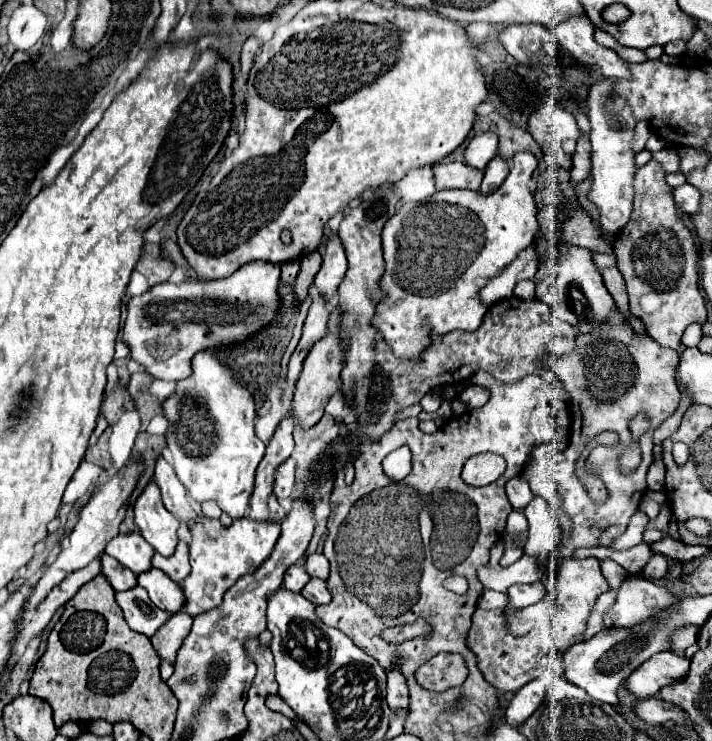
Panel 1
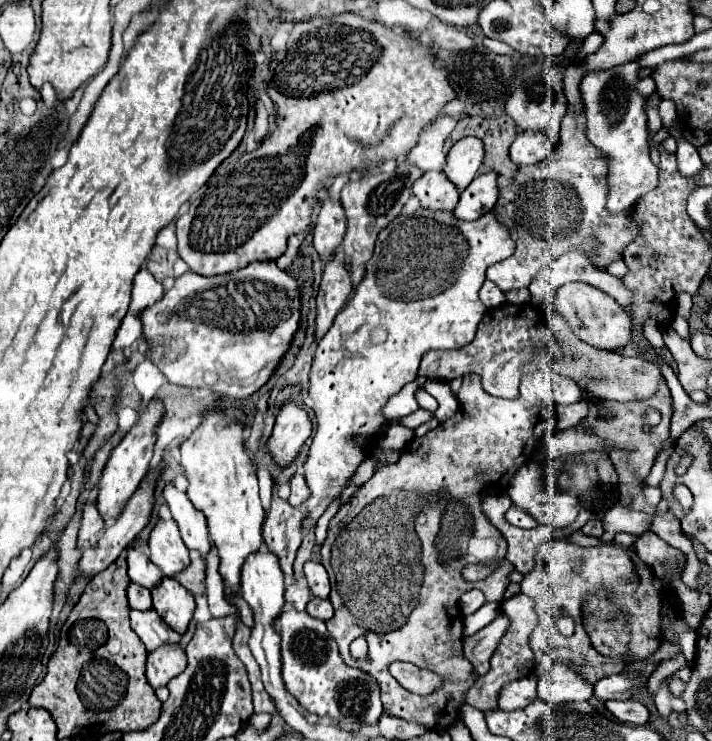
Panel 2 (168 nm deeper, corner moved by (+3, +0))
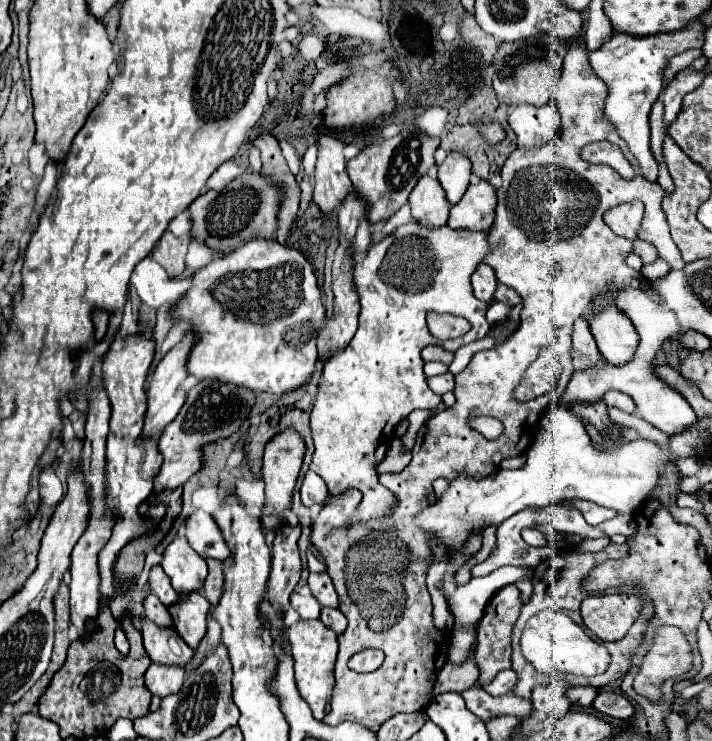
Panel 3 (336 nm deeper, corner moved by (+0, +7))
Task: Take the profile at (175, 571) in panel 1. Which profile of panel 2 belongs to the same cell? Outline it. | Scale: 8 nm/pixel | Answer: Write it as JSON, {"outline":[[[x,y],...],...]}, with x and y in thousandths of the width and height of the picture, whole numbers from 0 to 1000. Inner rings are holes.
{"outline":[[[267,744],[267,762],[247,776],[247,784],[253,784],[256,792],[261,792],[270,803],[287,803],[289,800],[289,757],[281,752],[278,744]]]}

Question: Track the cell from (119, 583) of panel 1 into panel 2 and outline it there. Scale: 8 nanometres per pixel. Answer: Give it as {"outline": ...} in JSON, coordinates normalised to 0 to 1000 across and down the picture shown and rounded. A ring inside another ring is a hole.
{"outline":[[[183,787],[183,792],[180,792],[180,811],[183,811],[185,822],[213,822],[211,795],[202,795],[197,789]]]}

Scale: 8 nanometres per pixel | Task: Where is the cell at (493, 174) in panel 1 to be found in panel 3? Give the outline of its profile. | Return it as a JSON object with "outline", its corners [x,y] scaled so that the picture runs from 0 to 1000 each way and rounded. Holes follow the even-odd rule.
{"outline":[[[664,243],[650,262],[650,267],[633,281],[628,305],[659,308],[659,310],[687,310],[695,297],[698,262],[684,243]]]}

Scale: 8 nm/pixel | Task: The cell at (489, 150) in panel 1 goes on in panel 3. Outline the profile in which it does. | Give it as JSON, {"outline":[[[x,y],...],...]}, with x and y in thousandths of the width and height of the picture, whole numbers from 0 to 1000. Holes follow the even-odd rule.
{"outline":[[[642,202],[631,205],[625,219],[617,224],[614,240],[617,240],[619,251],[625,254],[628,270],[633,275],[642,275],[659,251],[662,216],[650,205],[642,205]]]}

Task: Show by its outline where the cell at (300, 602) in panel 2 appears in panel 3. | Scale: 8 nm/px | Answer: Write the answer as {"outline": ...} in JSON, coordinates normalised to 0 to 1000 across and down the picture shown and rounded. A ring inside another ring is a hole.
{"outline":[[[420,799],[409,802],[409,818],[417,823],[417,829],[426,837],[445,834],[448,823],[451,823],[451,815],[442,810],[442,804],[437,804],[437,802],[420,802]]]}

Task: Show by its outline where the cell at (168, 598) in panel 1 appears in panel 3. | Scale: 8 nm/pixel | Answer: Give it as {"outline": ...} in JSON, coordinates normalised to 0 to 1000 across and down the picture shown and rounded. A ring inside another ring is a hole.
{"outline":[[[282,799],[251,802],[249,812],[237,818],[246,850],[268,874],[277,874],[279,864],[288,858],[291,850],[288,831],[294,826],[294,818],[296,815],[282,804]]]}

